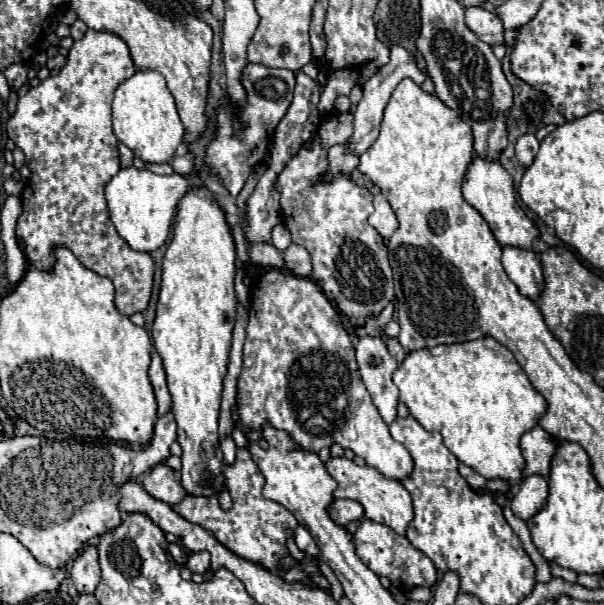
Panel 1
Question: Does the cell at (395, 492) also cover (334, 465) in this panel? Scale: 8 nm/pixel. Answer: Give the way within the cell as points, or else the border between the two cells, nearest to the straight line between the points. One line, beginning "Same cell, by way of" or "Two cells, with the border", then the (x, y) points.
Same cell, by way of (366, 475)

